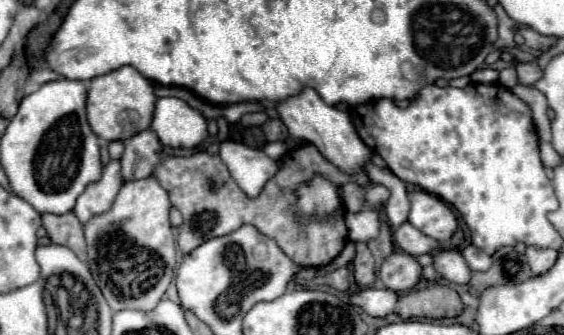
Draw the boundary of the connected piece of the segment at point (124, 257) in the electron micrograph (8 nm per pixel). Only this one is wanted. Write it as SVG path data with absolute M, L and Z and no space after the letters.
M149 176L125 182L109 212L93 216L85 224L89 270L113 312L149 312L163 298L175 268L175 244L169 224L169 196Z

